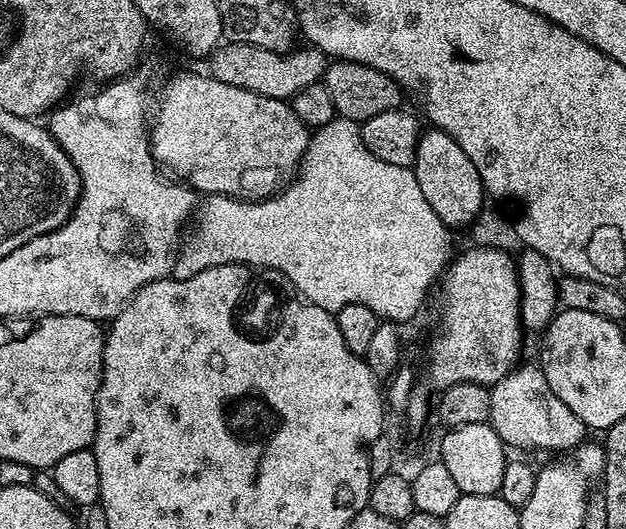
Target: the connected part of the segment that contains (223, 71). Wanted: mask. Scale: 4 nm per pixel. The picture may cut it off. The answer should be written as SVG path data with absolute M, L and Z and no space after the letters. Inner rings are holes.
M225 42L207 56L206 71L213 79L226 81L226 85L235 85L237 89L250 89L250 93L258 93L262 97L291 101L306 89L306 85L314 85L324 78L324 52L311 45L302 47L287 53L274 53L258 45Z

